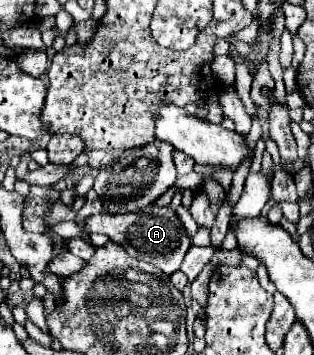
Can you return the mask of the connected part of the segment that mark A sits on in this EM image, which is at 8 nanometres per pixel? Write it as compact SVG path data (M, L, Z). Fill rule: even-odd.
M170 205L164 207L148 207L140 213L126 213L126 215L108 215L108 213L96 213L86 219L86 227L90 233L104 233L114 243L120 243L132 257L140 261L148 261L162 269L164 273L172 275L180 269L184 253L190 249L192 241L188 233L184 231L184 225L180 223L176 211Z

